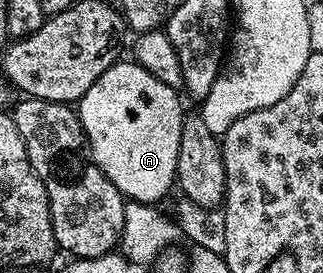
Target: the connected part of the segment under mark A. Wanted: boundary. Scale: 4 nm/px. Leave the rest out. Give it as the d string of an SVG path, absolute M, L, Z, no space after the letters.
M117 61L116 64L113 65L110 69L106 69L106 73L102 73L102 77L98 77L98 81L94 81L94 85L90 85L90 89L86 89L86 93L78 100L78 114L80 116L80 124L84 126L84 138L86 140L87 150L90 152L90 158L93 163L98 165L98 169L102 169L102 173L106 173L106 177L110 177L110 181L113 185L120 190L125 197L125 200L132 200L134 202L140 203L149 203L149 204L159 204L159 199L163 197L164 194L167 193L168 190L173 190L175 181L176 181L176 166L178 165L178 141L182 137L182 125L184 124L184 116L186 114L185 108L180 108L180 95L174 89L170 89L170 85L162 85L162 81L158 81L158 77L154 77L154 73L146 73L146 69L142 69L142 65L138 65L134 61L127 61L128 63L124 63L125 61Z

